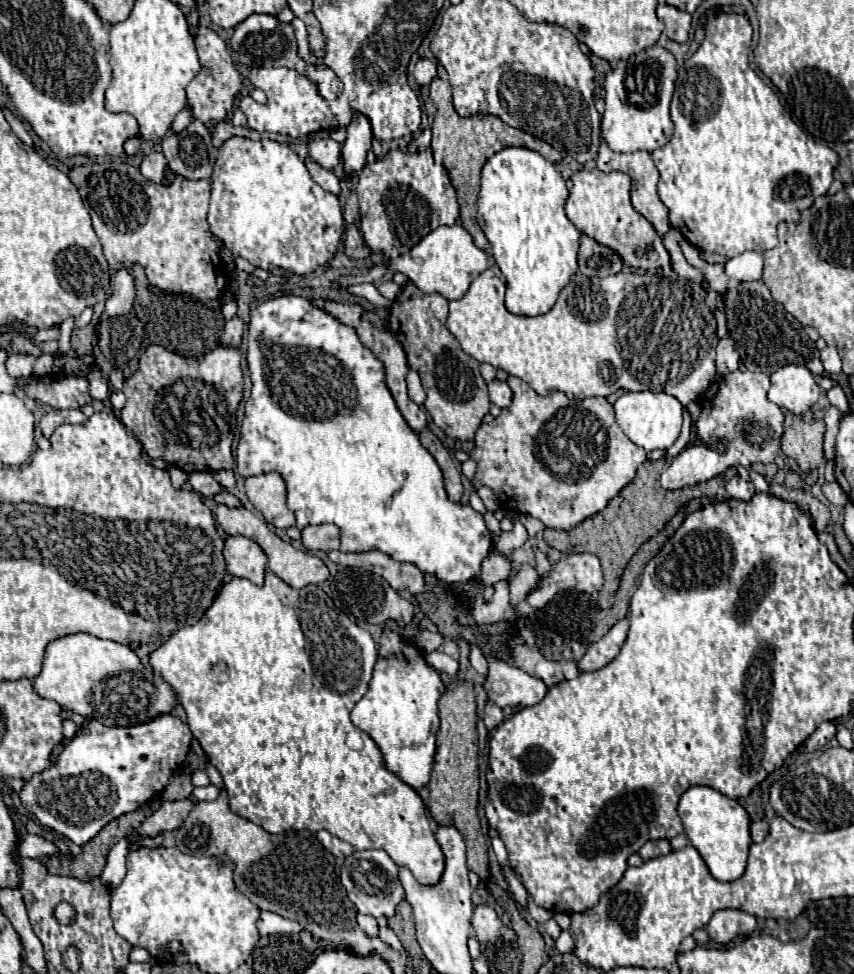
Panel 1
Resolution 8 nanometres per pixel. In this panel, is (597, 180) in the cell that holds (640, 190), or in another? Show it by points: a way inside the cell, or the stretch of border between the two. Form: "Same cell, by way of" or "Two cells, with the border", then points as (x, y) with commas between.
Two cells, with the border (594, 166), (599, 171), (603, 171), (603, 173), (620, 171), (631, 177), (630, 198), (633, 207), (647, 221), (650, 221), (654, 228)

